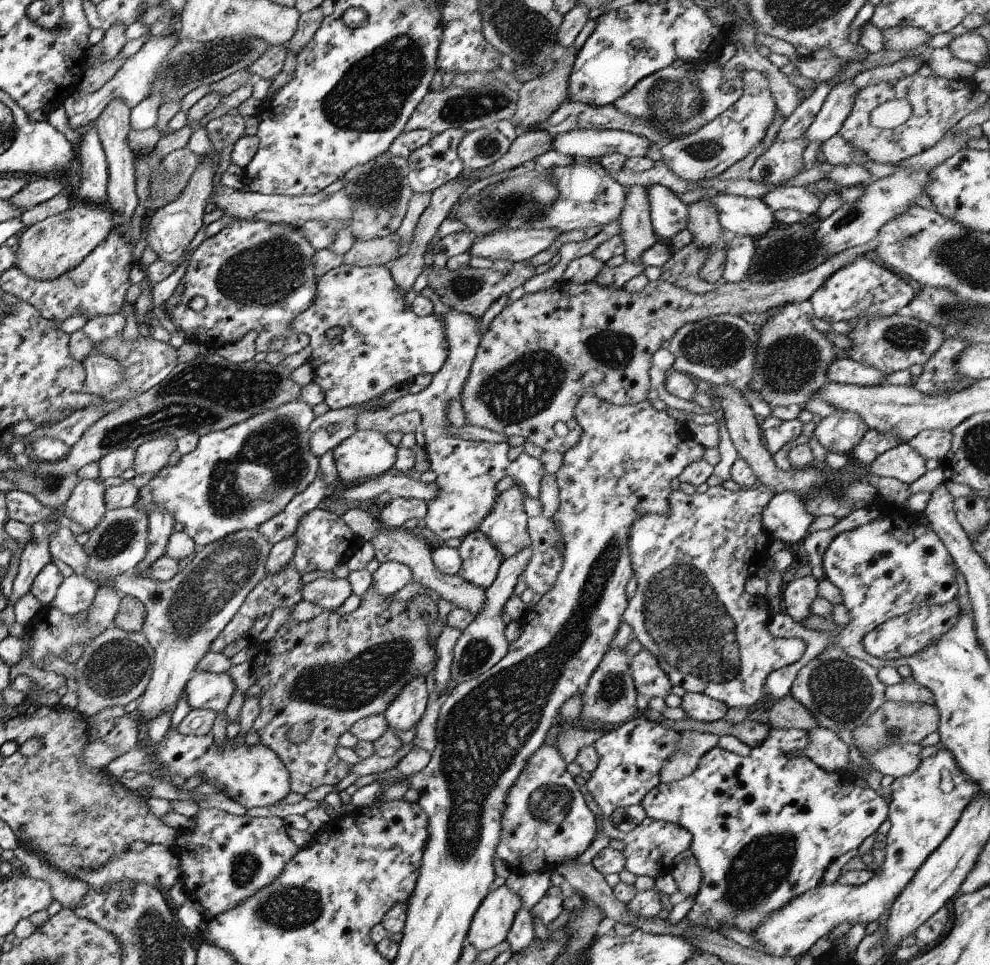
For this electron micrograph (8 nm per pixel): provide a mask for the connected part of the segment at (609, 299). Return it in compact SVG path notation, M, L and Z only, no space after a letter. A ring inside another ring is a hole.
M865 243L843 249L814 269L785 280L772 283L724 281L716 289L705 291L703 294L689 292L661 279L647 281L638 292L627 292L623 287L599 286L593 281L575 284L561 280L543 291L524 293L499 310L488 324L485 333L480 336L458 398L464 414L464 424L502 435L521 436L543 451L565 452L579 440L581 434L581 427L576 423L573 414L580 397L589 393L617 406L647 400L647 392L652 386L649 376L651 359L660 349L661 342L669 340L681 325L715 315L739 317L741 314L753 312L761 314L791 303L806 305L811 294L831 273L855 260L857 256L872 256L874 251L874 243Z

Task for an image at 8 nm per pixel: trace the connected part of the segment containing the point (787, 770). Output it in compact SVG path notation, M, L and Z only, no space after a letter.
M769 728L763 741L750 748L749 754L742 757L718 746L709 749L699 760L696 769L683 779L673 781L671 784L659 783L642 798L641 806L650 819L677 824L688 830L692 836L690 851L693 853L697 866L700 868L700 885L692 907L686 913L685 918L690 925L709 927L717 931L719 923L733 925L744 933L750 932L772 912L778 911L781 905L787 904L794 896L815 888L817 885L831 884L840 875L839 870L850 858L857 855L857 848L869 834L875 830L881 830L886 825L888 804L884 796L878 796L873 788L864 779L860 779L850 771L829 771L818 767L807 755L804 748L808 743L808 732L803 729L773 729Z

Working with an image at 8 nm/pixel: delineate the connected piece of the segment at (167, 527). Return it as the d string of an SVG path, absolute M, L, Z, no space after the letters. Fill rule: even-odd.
M152 507L150 513L146 516L147 523L147 550L145 556L134 564L131 572L142 577L147 577L144 573L158 558L161 558L166 551L168 536L172 533L172 526L175 523L174 518L164 509Z

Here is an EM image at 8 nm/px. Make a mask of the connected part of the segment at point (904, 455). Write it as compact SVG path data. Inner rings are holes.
M901 442L878 454L867 468L873 476L890 476L910 484L927 471L924 461L907 443Z

